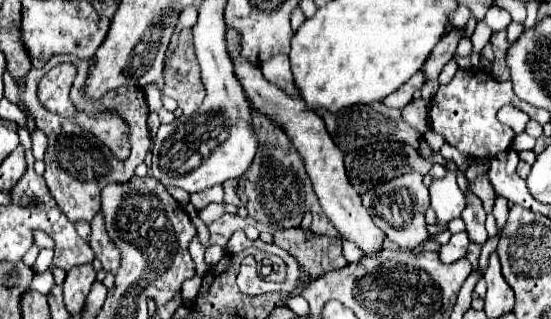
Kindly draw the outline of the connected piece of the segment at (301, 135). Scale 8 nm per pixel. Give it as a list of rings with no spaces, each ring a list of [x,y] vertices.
[[[227,28],[227,42],[229,42],[229,52],[231,52],[231,58],[235,64],[237,80],[241,82],[243,90],[249,94],[249,98],[251,98],[253,106],[257,106],[257,110],[261,110],[263,114],[273,118],[277,124],[285,126],[285,132],[289,134],[289,138],[293,140],[295,148],[299,150],[299,154],[303,158],[303,164],[305,164],[307,174],[311,178],[313,190],[321,202],[321,208],[327,214],[327,218],[331,220],[331,224],[337,228],[341,238],[355,242],[363,250],[365,256],[381,254],[385,232],[373,224],[373,220],[369,218],[369,212],[361,204],[361,196],[351,186],[351,182],[345,174],[345,166],[343,166],[343,152],[331,140],[323,118],[317,112],[313,112],[303,100],[289,98],[283,90],[273,86],[271,82],[267,82],[257,66],[245,62],[245,58],[241,58],[241,54],[237,54],[239,38],[237,38],[235,30]]]

